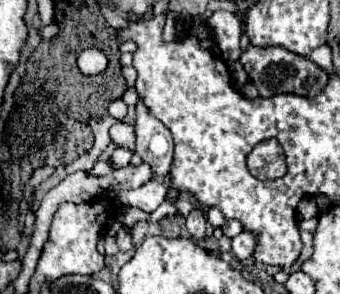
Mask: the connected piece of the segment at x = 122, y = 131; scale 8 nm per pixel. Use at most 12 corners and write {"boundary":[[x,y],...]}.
{"boundary":[[127,122],[109,128],[111,142],[119,148],[135,146],[135,128]]}

